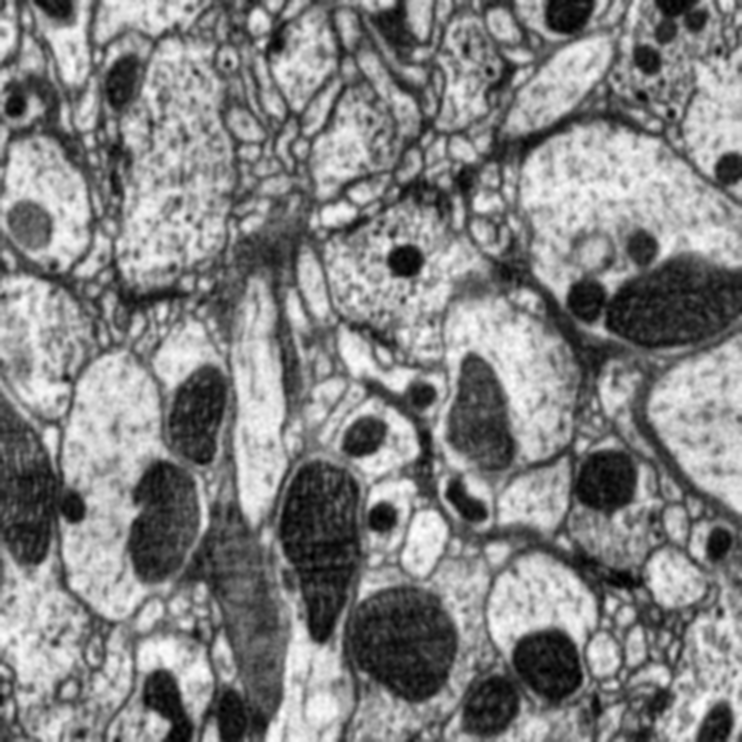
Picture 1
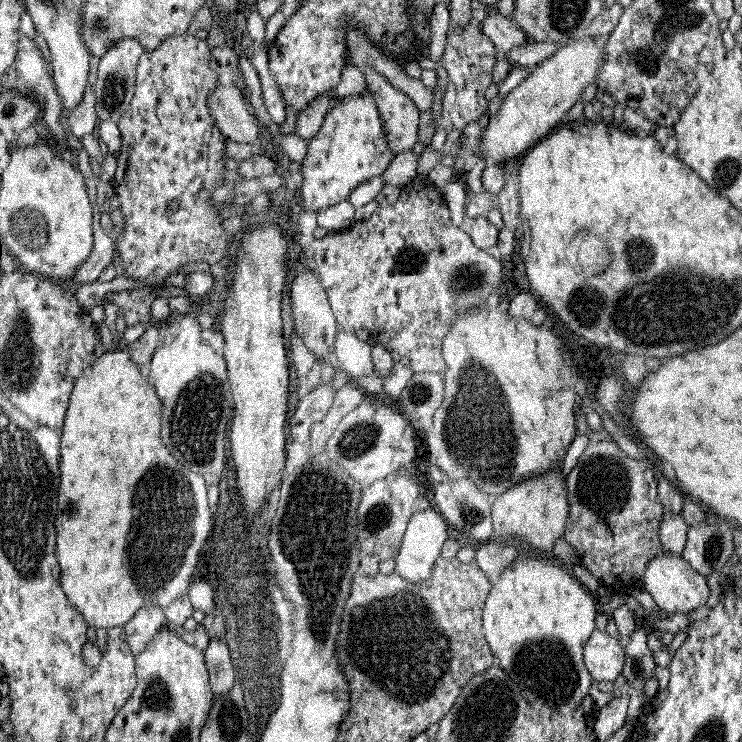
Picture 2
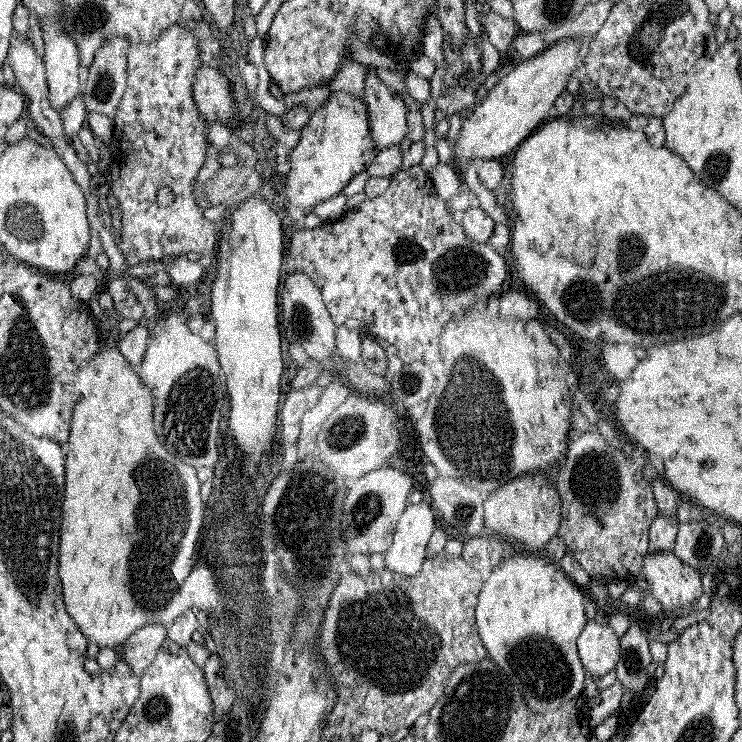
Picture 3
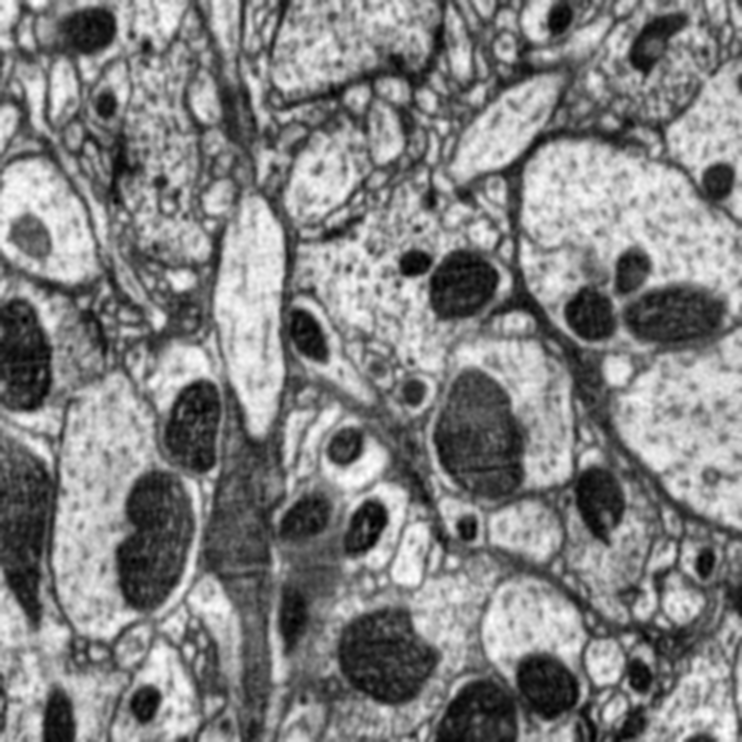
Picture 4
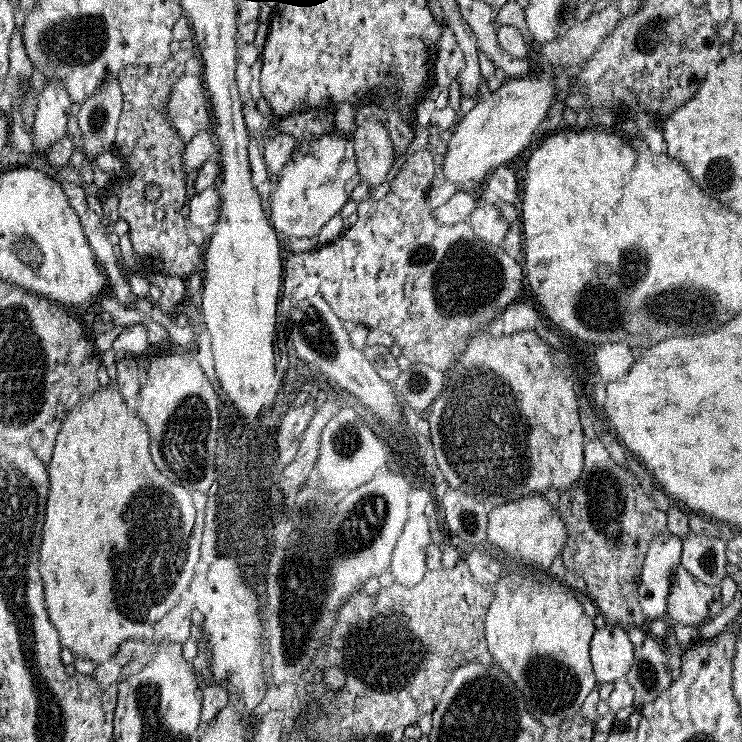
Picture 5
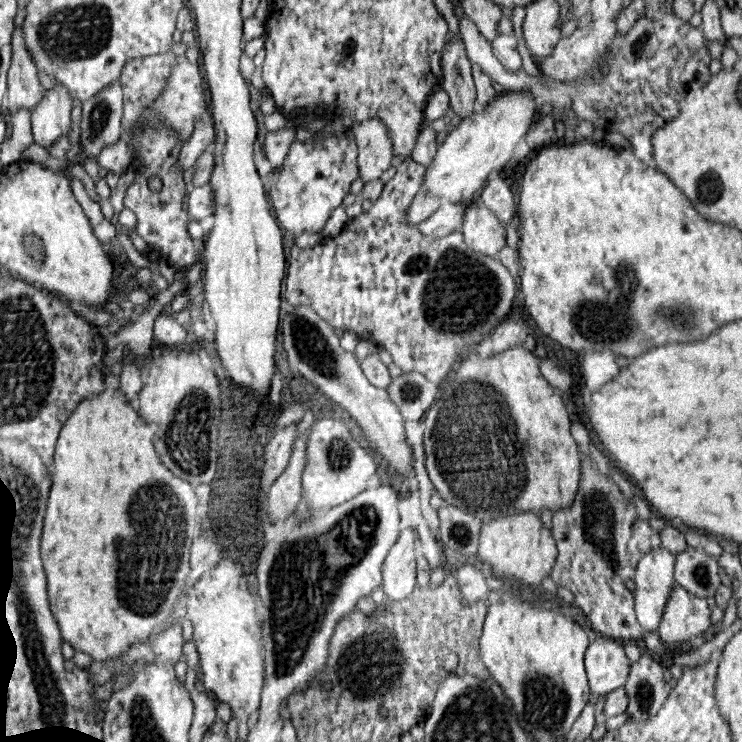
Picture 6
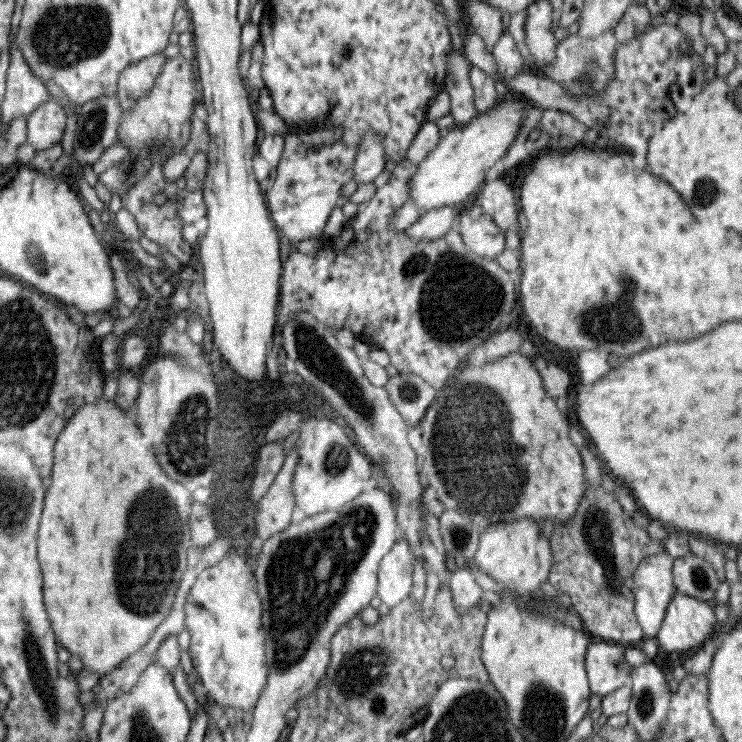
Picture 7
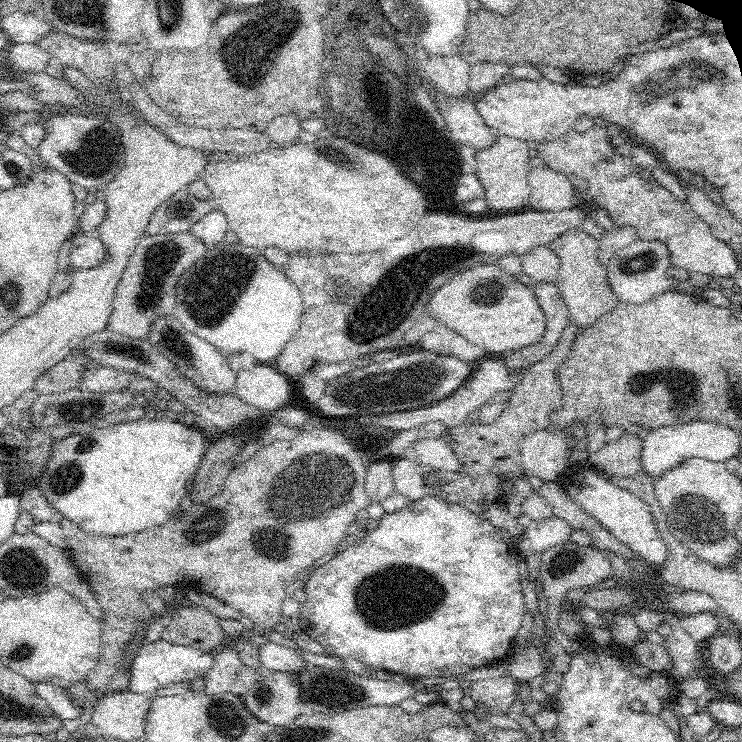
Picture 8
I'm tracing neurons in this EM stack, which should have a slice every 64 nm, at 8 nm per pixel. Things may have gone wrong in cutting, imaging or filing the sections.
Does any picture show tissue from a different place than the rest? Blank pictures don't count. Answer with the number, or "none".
8

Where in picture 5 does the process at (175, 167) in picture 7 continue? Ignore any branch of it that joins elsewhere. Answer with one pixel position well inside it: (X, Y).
(197, 151)

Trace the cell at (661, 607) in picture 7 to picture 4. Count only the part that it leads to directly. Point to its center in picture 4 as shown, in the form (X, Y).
(664, 556)

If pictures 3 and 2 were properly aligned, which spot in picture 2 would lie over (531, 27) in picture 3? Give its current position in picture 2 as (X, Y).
(537, 37)

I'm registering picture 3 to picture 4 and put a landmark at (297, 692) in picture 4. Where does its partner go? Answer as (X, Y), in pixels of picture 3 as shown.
(291, 682)

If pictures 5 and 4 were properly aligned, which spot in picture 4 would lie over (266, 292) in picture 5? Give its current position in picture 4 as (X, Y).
(272, 283)

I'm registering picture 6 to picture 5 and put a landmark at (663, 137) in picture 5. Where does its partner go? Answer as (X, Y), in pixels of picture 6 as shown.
(657, 146)

